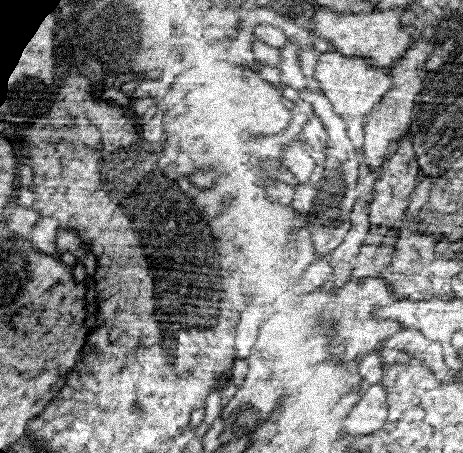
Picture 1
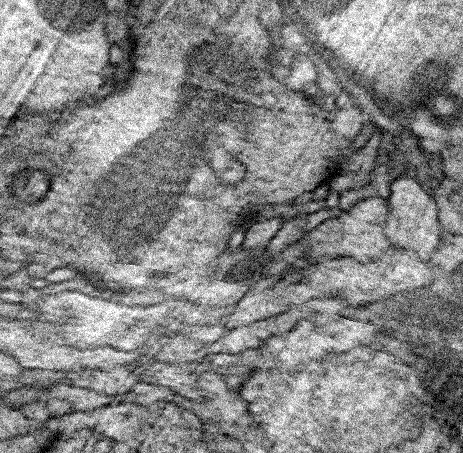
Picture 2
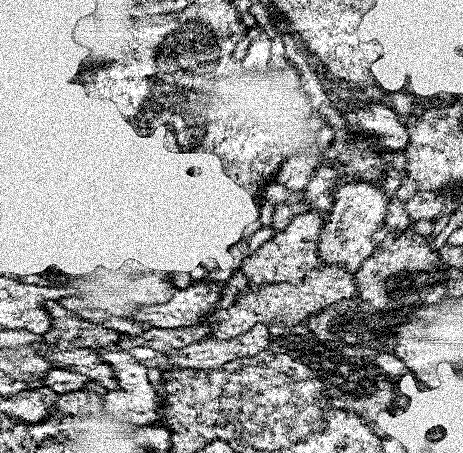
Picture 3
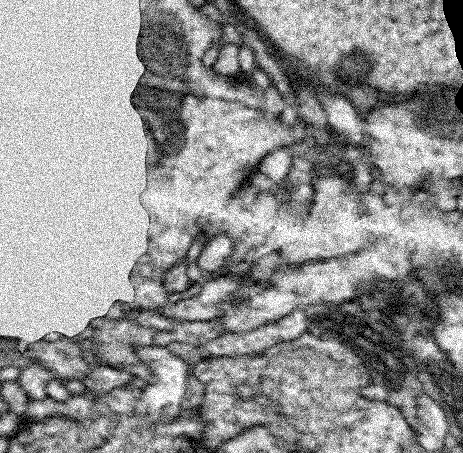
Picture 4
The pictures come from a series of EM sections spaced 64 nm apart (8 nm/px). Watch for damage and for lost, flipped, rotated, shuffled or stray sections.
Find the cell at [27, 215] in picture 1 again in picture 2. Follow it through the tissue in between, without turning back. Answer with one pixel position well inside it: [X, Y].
[114, 4]

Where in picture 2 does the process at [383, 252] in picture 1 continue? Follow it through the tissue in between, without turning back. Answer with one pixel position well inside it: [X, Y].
[235, 377]

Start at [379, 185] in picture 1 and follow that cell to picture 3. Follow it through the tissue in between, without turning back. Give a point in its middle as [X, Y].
[202, 355]

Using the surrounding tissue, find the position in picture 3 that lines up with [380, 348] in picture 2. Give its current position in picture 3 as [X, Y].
[280, 350]

